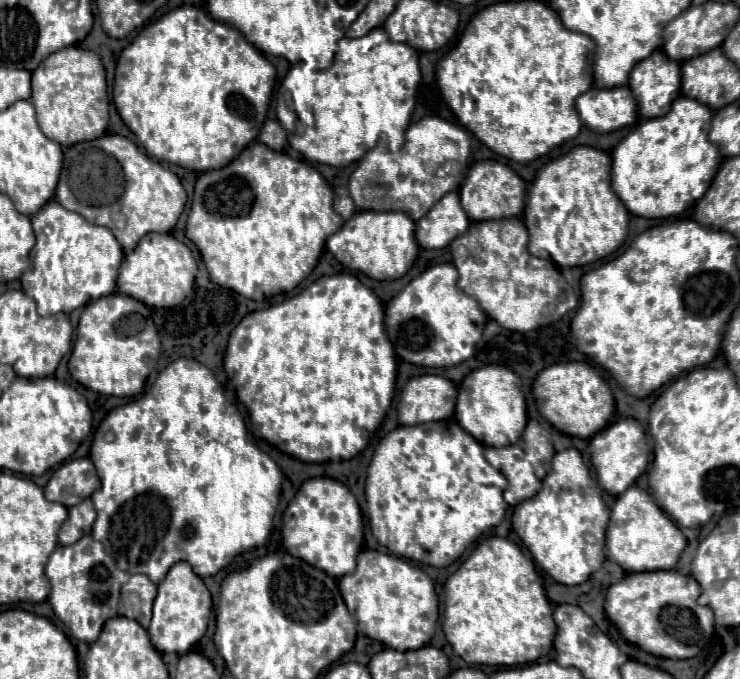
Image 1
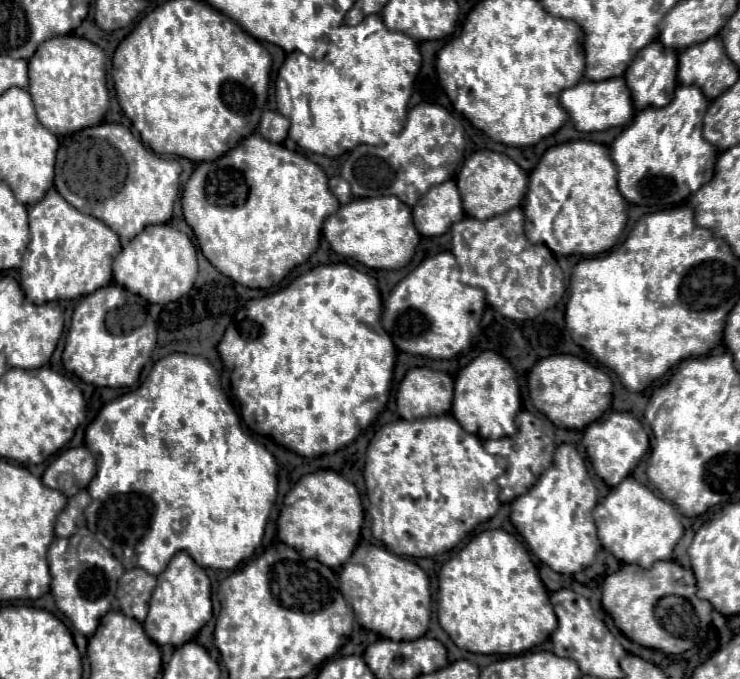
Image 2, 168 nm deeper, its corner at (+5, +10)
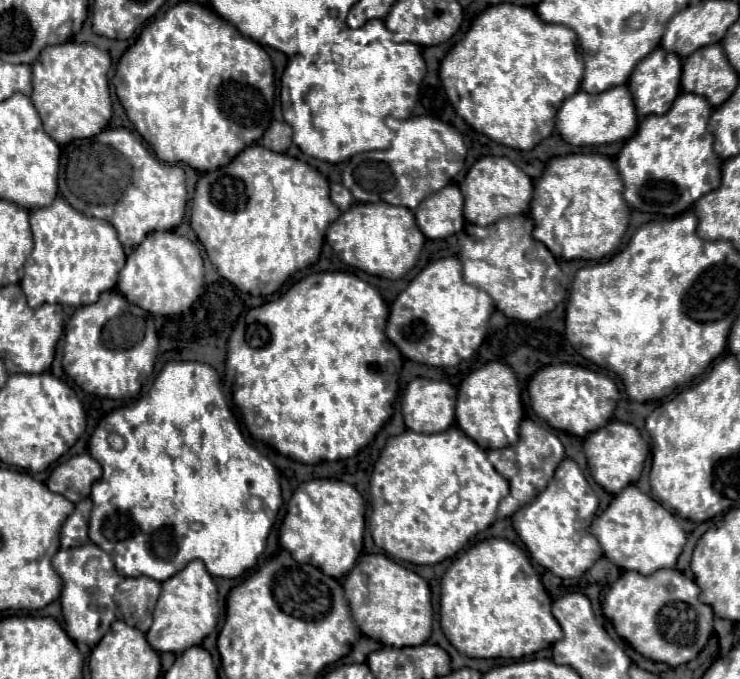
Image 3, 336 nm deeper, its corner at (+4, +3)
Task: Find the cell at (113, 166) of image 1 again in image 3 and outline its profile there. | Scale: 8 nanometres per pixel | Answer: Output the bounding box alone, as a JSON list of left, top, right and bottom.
[60,128,186,244]

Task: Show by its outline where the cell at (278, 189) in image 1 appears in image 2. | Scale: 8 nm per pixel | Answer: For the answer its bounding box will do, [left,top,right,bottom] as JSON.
[183,133,339,289]

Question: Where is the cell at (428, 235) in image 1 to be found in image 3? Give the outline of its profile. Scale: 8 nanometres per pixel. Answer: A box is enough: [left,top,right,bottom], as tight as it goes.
[414,184,464,240]

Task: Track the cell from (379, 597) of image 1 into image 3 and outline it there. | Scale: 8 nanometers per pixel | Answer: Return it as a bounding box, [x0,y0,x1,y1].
[344,554,432,648]

